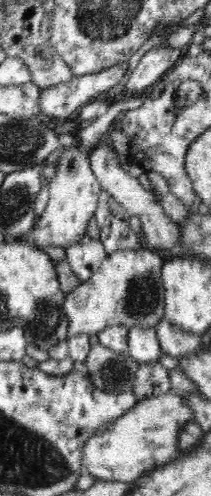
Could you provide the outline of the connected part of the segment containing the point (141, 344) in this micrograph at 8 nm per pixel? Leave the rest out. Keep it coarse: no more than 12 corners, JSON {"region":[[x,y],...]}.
{"region":[[155,327],[129,328],[127,349],[138,363],[163,354]]}

